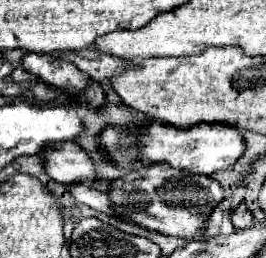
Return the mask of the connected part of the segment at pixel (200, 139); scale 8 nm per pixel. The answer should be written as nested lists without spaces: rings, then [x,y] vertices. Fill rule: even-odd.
[[[150,123],[144,137],[108,127],[96,137],[96,145],[104,151],[106,159],[116,163],[118,167],[130,167],[136,161],[142,161],[144,165],[170,163],[174,169],[182,169],[188,173],[200,173],[200,175],[212,175],[214,171],[230,169],[236,163],[236,159],[242,157],[246,149],[242,131],[234,127],[206,125],[206,127],[190,127],[184,131],[184,129],[166,127],[160,123]]]

